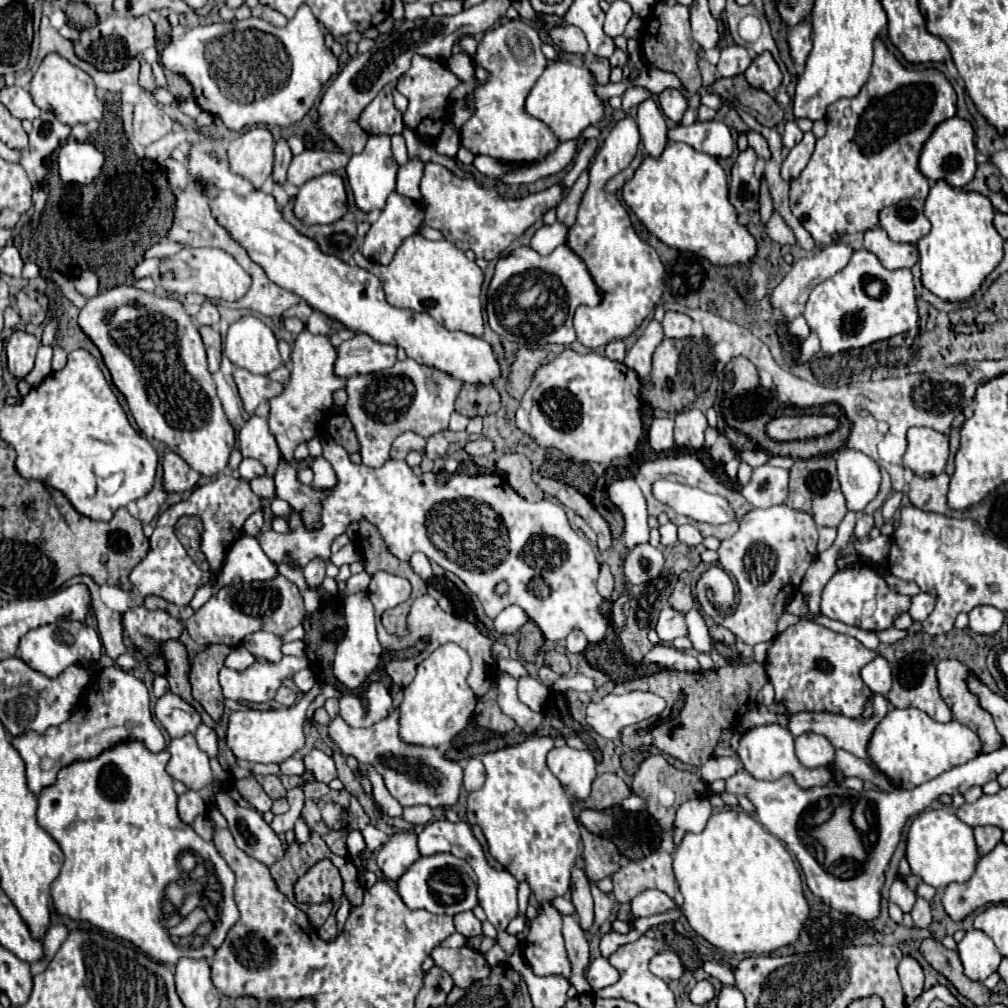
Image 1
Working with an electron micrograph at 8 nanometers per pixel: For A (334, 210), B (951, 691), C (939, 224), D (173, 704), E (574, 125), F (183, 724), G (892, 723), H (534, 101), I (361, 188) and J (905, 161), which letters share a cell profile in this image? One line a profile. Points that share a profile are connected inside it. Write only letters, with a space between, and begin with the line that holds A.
A
B
C
D F
E H
G
I
J

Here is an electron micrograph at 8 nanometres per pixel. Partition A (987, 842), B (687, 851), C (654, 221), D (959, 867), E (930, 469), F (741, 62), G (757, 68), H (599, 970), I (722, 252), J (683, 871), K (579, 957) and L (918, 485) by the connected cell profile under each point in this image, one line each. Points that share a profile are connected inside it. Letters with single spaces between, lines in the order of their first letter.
A
B J
C I
D
E
F
G
H
K
L

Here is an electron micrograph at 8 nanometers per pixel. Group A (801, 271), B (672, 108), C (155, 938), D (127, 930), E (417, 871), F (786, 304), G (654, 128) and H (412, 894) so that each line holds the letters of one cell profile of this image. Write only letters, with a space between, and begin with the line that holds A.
A F
B
C D
E H
G

